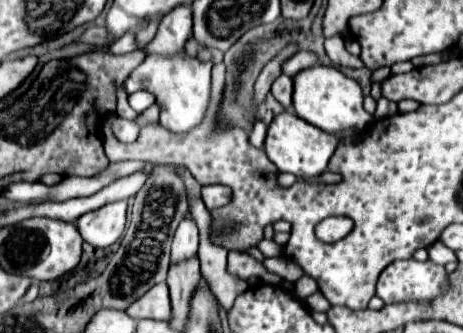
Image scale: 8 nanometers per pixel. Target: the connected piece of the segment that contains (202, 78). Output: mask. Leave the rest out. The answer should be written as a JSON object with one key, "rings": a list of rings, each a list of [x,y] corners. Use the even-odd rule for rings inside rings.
{"rings":[[[185,52],[181,56],[173,56],[173,60],[165,56],[147,56],[145,62],[129,74],[123,86],[127,94],[138,90],[153,92],[161,106],[161,126],[175,134],[187,134],[203,122],[205,110],[209,108],[211,66],[211,62],[199,62],[197,58],[189,58]]]}

